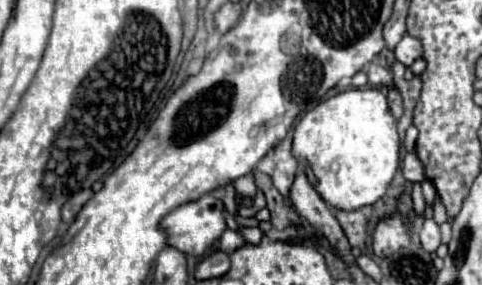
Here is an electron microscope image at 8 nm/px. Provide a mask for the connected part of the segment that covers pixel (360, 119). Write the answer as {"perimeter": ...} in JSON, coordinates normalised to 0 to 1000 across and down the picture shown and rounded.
{"perimeter":[[[724,312],[666,354],[654,382],[637,389],[612,446],[604,537],[678,719],[712,740],[737,740],[745,726],[774,719],[799,684],[820,600],[828,593],[824,425],[807,396],[803,340],[786,312]]]}

